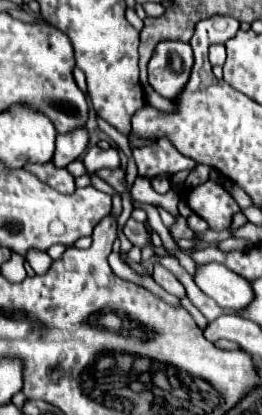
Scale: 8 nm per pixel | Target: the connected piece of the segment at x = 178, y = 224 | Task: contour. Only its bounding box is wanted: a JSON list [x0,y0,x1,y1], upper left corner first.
[170,215,196,239]

